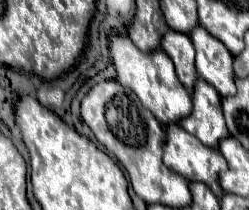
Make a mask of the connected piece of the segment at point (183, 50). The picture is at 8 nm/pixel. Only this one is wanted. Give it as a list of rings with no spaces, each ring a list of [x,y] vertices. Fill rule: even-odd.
[[[168,31],[162,41],[162,51],[172,59],[176,67],[176,75],[182,81],[182,85],[192,91],[194,83],[198,79],[196,67],[194,67],[194,45],[188,35]]]

